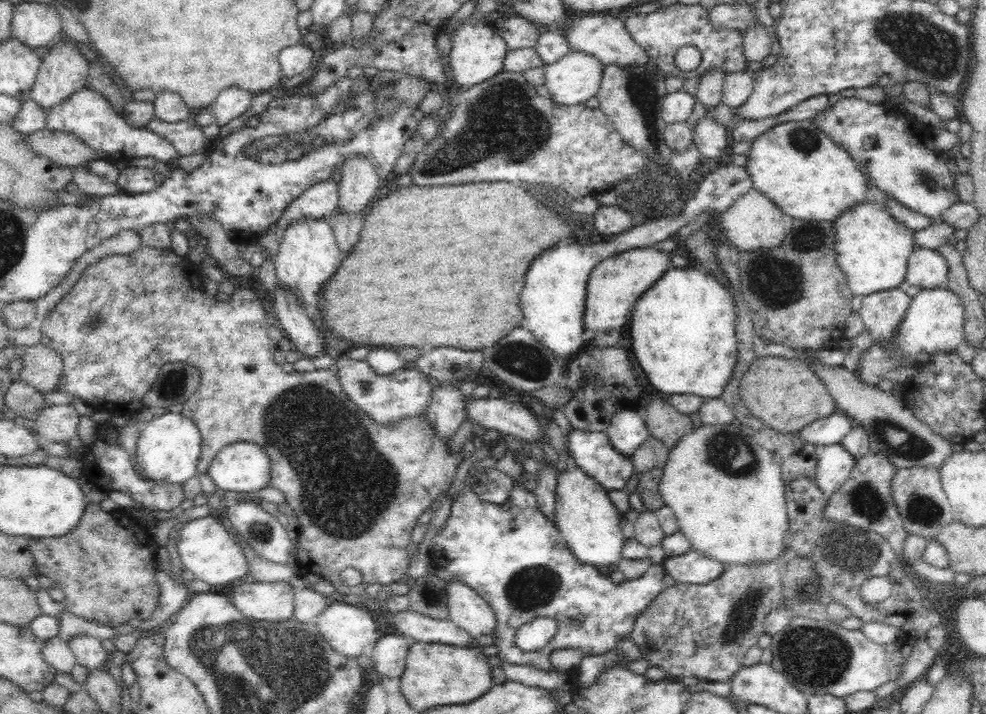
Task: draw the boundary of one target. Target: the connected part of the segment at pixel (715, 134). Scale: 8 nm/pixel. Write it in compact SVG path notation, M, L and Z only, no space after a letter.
M709 115L699 120L692 128L693 144L699 151L699 154L706 158L716 158L722 155L725 157L728 128L716 122L716 120Z

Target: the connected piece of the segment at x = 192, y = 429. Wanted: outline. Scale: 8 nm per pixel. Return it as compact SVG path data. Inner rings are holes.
M166 412L164 416L151 418L139 433L136 461L148 475L148 479L182 485L186 480L198 476L197 463L201 452L200 433L194 421L181 413Z

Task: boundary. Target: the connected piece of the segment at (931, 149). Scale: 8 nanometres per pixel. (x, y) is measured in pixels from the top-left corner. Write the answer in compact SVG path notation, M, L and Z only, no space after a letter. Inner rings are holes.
M842 97L833 106L828 105L808 122L822 130L822 133L826 133L836 146L850 155L858 171L866 177L868 188L874 186L884 192L884 195L888 195L888 198L892 197L902 203L907 209L918 211L934 219L938 219L946 208L954 204L955 179L948 168L948 152L936 148L935 142L930 138L932 127L916 119L909 112L906 113L883 102L874 104L855 97Z

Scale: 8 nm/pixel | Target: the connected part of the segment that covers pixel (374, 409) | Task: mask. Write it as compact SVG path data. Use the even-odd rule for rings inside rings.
M346 356L335 359L333 366L336 367L336 377L340 387L374 423L390 426L404 419L427 414L432 400L433 386L422 373L418 372L418 369L400 369L392 374L379 375L372 370L366 359L355 360Z

